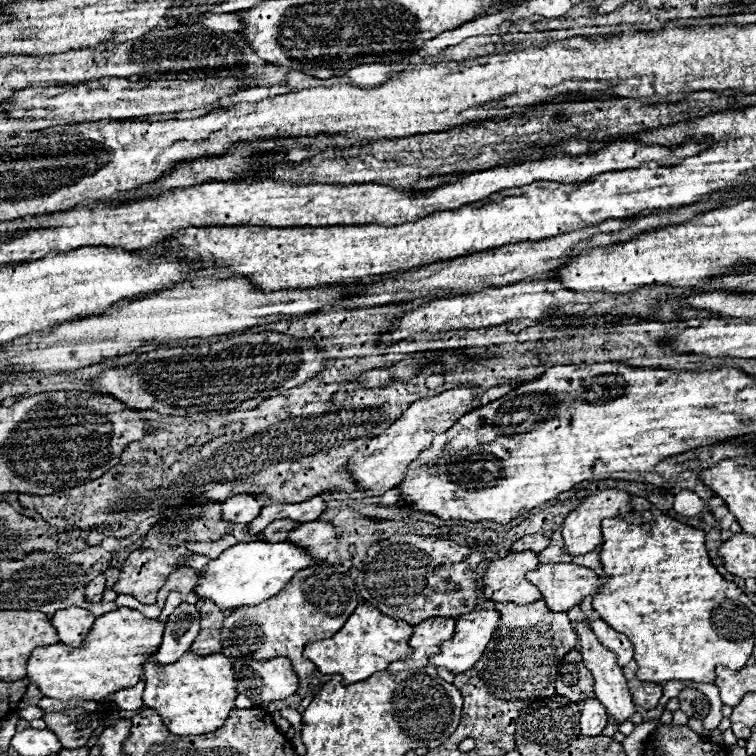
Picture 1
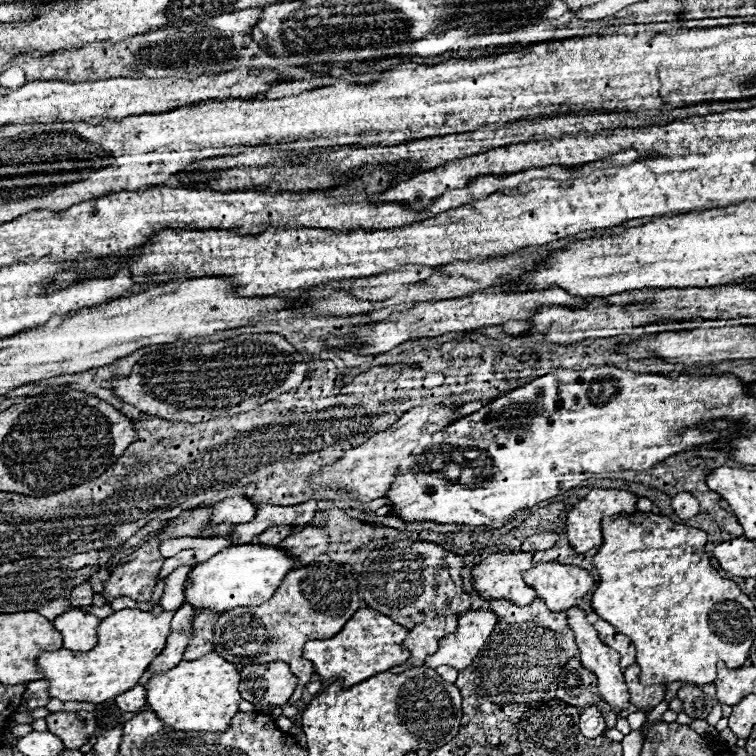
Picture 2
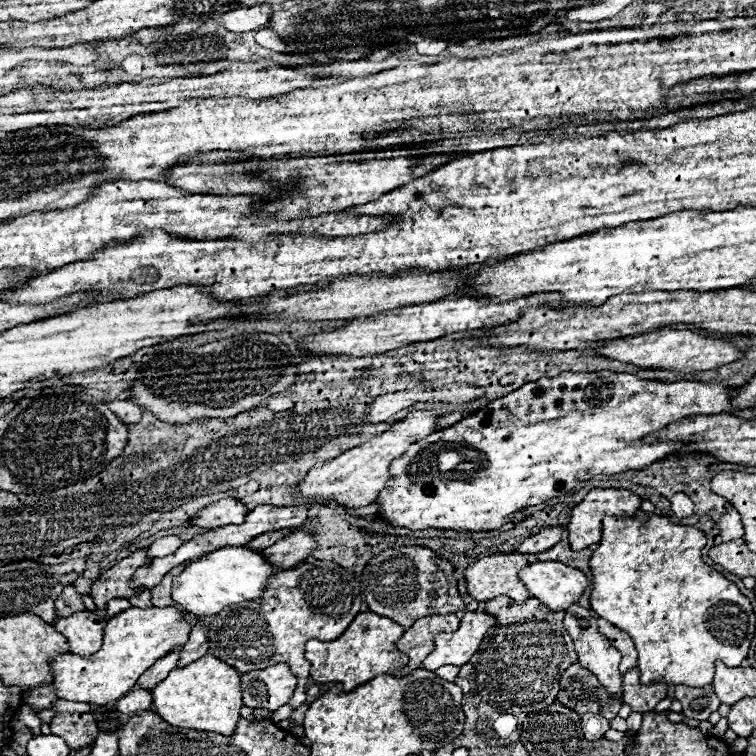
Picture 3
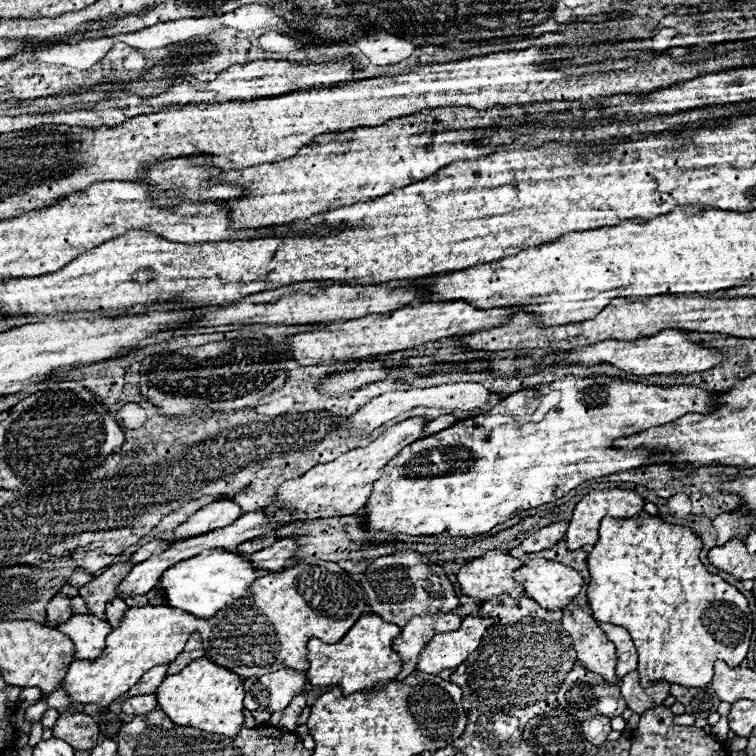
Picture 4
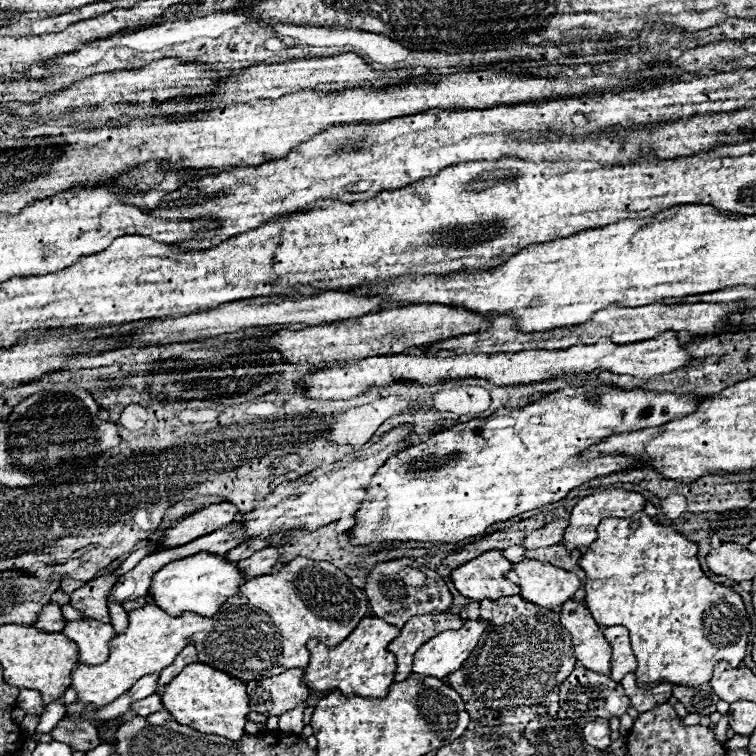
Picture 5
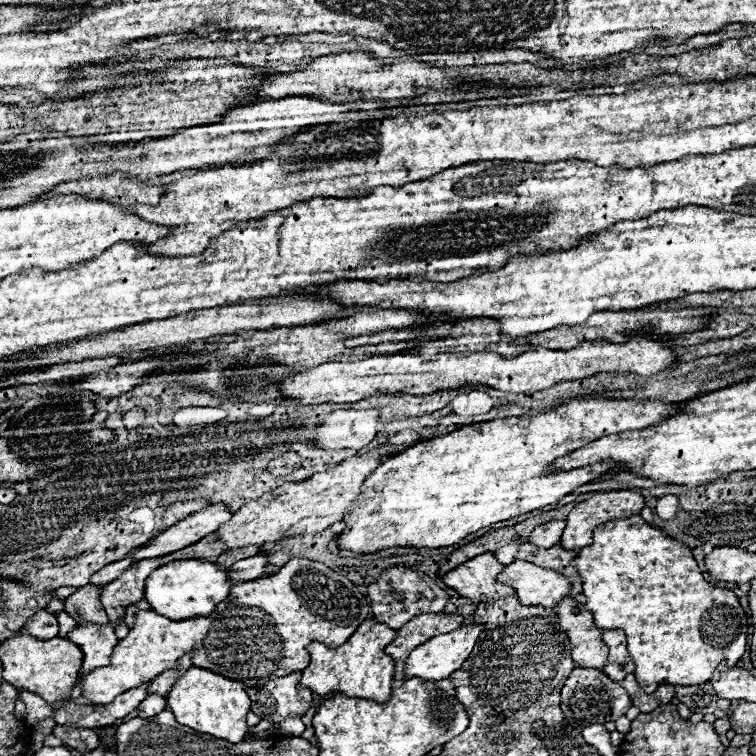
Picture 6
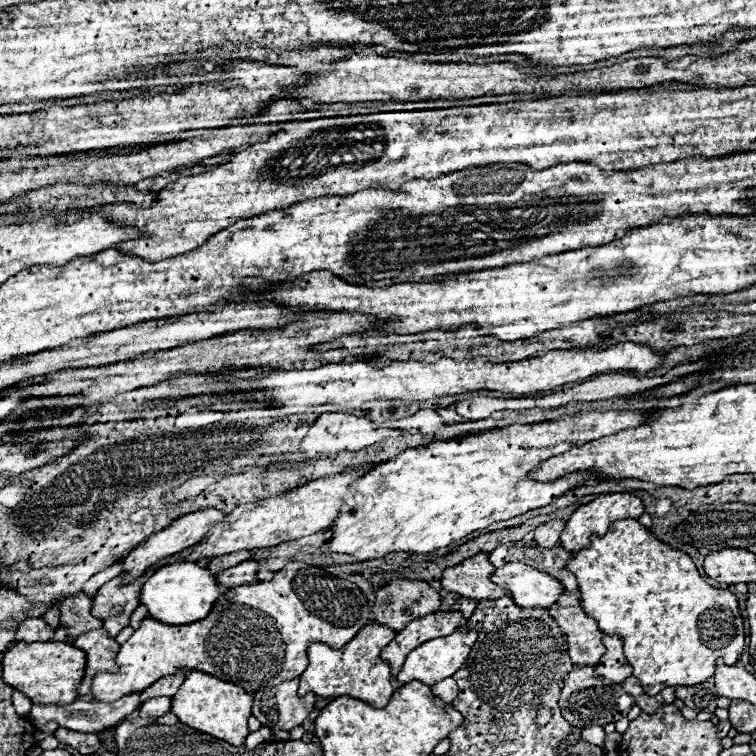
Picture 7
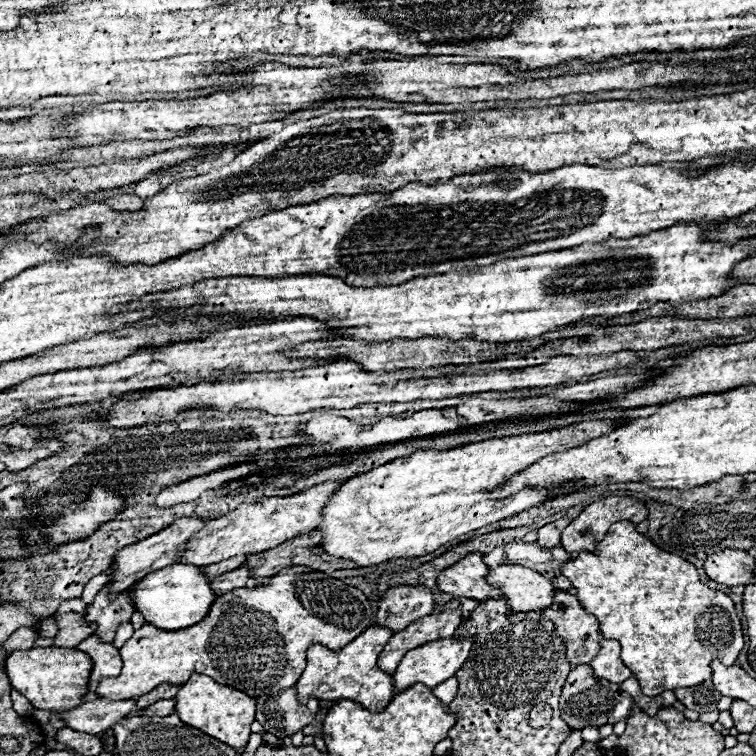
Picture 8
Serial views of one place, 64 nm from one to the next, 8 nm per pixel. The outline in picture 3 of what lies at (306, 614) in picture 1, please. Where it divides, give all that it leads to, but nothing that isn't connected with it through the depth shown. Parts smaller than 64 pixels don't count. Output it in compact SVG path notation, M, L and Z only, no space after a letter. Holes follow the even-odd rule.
M310 558L302 566L272 576L260 600L224 608L210 622L208 652L236 668L240 674L284 662L304 688L310 672L310 664L304 658L304 644L310 638L321 641L338 638L360 614L360 606L362 588L348 568L342 568L336 562ZM308 602L312 602L312 606Z

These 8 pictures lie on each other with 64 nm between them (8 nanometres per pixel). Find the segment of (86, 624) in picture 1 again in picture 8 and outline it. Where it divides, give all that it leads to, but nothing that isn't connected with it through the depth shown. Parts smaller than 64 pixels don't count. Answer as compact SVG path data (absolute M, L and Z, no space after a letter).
M88 636L76 648L80 648L80 652L86 652L94 662L94 670L90 676L90 692L96 690L96 684L100 680L116 678L122 672L120 652L112 644L102 644L96 636Z

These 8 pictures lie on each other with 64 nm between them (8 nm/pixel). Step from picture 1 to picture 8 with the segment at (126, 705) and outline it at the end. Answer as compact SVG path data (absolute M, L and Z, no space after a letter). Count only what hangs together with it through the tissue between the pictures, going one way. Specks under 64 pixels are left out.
M170 698L170 700L158 700L156 704L148 706L142 712L142 716L160 716L160 718L164 718L164 716L174 714L174 706L176 706L176 700L174 698Z

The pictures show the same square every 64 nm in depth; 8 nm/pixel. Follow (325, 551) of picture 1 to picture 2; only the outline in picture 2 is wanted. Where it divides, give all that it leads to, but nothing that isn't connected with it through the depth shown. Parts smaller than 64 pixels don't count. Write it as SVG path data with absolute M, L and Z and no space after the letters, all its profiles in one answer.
M304 526L300 532L294 532L280 542L280 548L288 548L296 560L300 560L302 566L314 562L318 556L324 554L328 546L328 536L322 528Z

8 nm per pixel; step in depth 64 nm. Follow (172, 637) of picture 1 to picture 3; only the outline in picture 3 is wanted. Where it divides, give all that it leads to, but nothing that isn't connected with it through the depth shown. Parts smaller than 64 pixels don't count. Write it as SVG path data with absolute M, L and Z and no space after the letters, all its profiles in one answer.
M170 652L168 656L156 660L156 664L152 664L136 682L136 688L144 688L144 690L152 690L152 686L156 686L158 680L164 680L164 676L168 676L170 670L174 670L176 662L180 658L180 652Z

